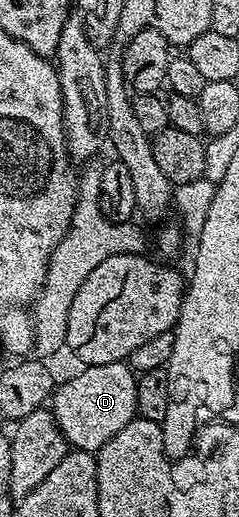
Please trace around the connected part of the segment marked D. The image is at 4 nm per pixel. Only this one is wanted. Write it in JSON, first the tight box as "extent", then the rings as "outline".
{"extent":[52,362,138,453],"outline":[[[125,362],[108,365],[89,365],[81,368],[79,375],[67,383],[59,382],[52,396],[52,410],[67,444],[76,451],[97,453],[104,444],[112,441],[124,425],[131,423],[138,415],[136,405],[135,372]]]}

